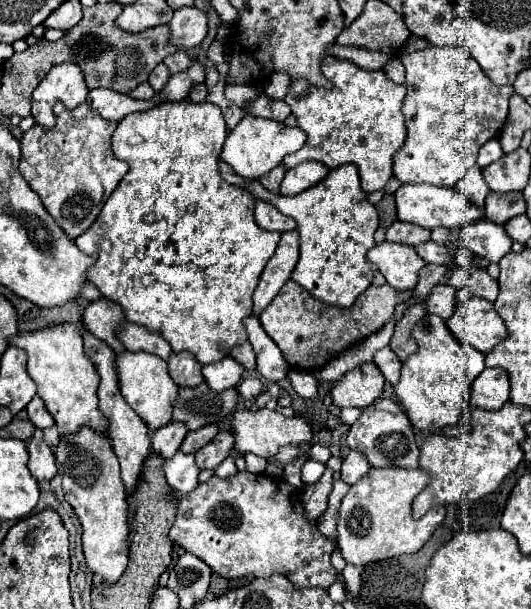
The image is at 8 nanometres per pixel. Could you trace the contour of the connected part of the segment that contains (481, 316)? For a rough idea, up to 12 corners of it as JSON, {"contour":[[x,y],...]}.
{"contour":[[462,302],[446,324],[482,354],[506,338],[494,304]]}

